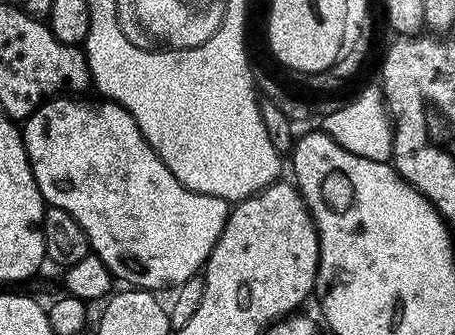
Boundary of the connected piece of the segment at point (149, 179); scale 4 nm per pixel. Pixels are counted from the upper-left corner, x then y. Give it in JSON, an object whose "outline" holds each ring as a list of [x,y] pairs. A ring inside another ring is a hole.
{"outline":[[[55,98],[47,100],[45,104],[41,104],[24,121],[20,131],[22,141],[26,147],[26,153],[30,159],[30,169],[36,178],[36,186],[40,190],[43,201],[49,207],[64,210],[68,214],[72,214],[72,218],[76,218],[76,222],[82,227],[84,234],[88,238],[91,253],[98,255],[103,260],[104,266],[111,272],[115,281],[127,280],[130,283],[127,285],[133,286],[138,290],[159,290],[158,288],[170,287],[170,289],[173,289],[188,278],[197,276],[203,271],[206,259],[212,254],[212,250],[226,225],[226,219],[230,217],[231,205],[227,200],[219,196],[194,192],[191,188],[185,188],[176,178],[176,174],[172,174],[172,170],[168,170],[166,163],[158,157],[156,150],[144,138],[140,126],[132,118],[132,114],[128,114],[128,110],[122,108],[119,104],[113,102],[101,103],[85,104],[82,98]]]}

